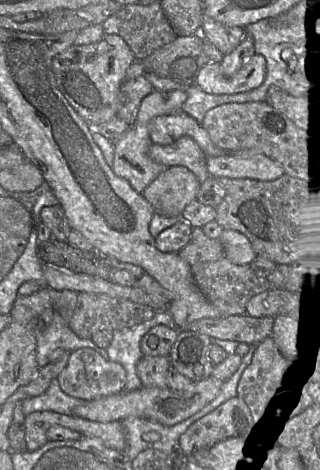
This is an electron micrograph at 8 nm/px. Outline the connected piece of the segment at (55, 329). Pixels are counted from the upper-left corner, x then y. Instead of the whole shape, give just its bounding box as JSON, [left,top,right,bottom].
[33,310,98,368]

